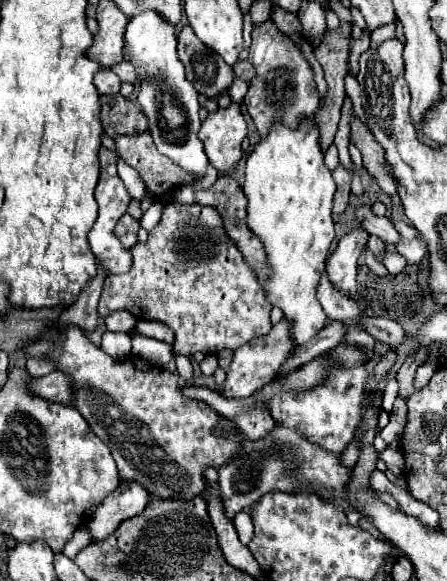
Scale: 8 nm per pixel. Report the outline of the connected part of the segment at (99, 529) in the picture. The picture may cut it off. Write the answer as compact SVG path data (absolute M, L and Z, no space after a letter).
M122 483L114 493L110 493L104 503L94 511L88 531L92 541L104 541L122 521L140 515L148 505L148 491L136 483Z

